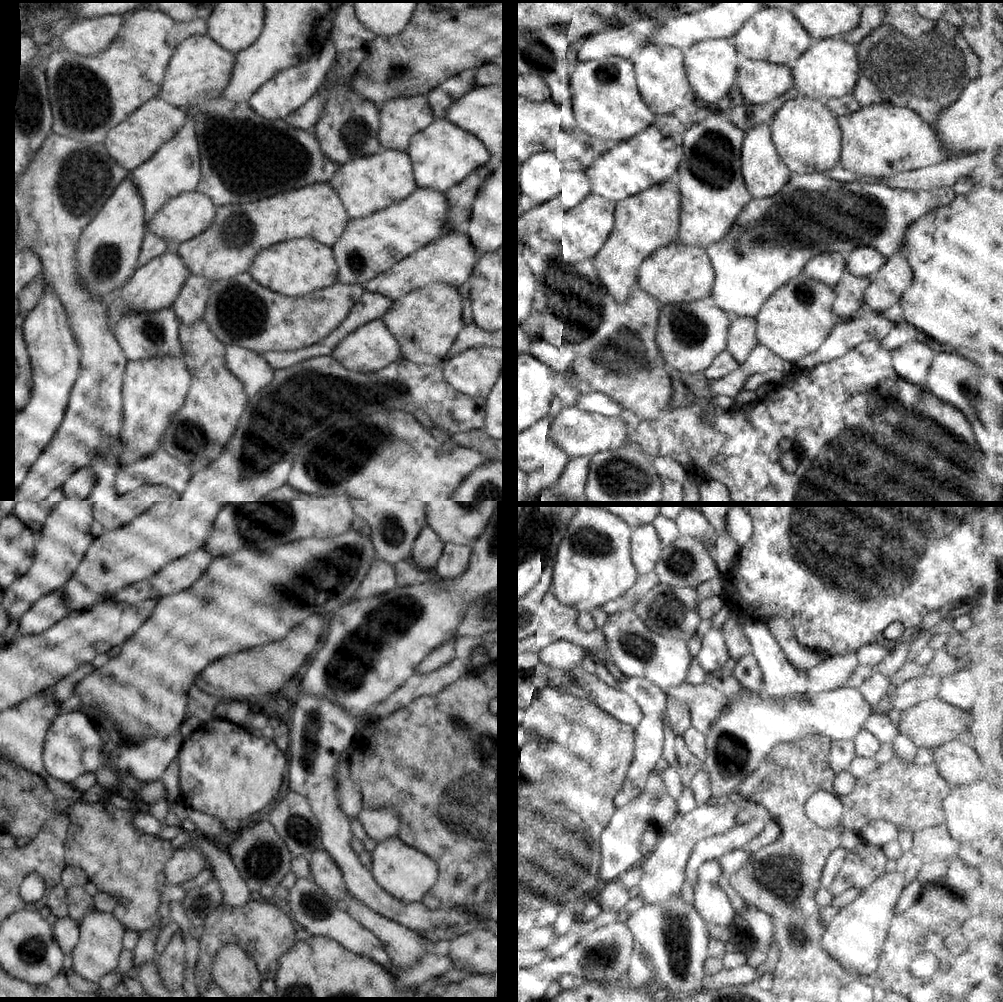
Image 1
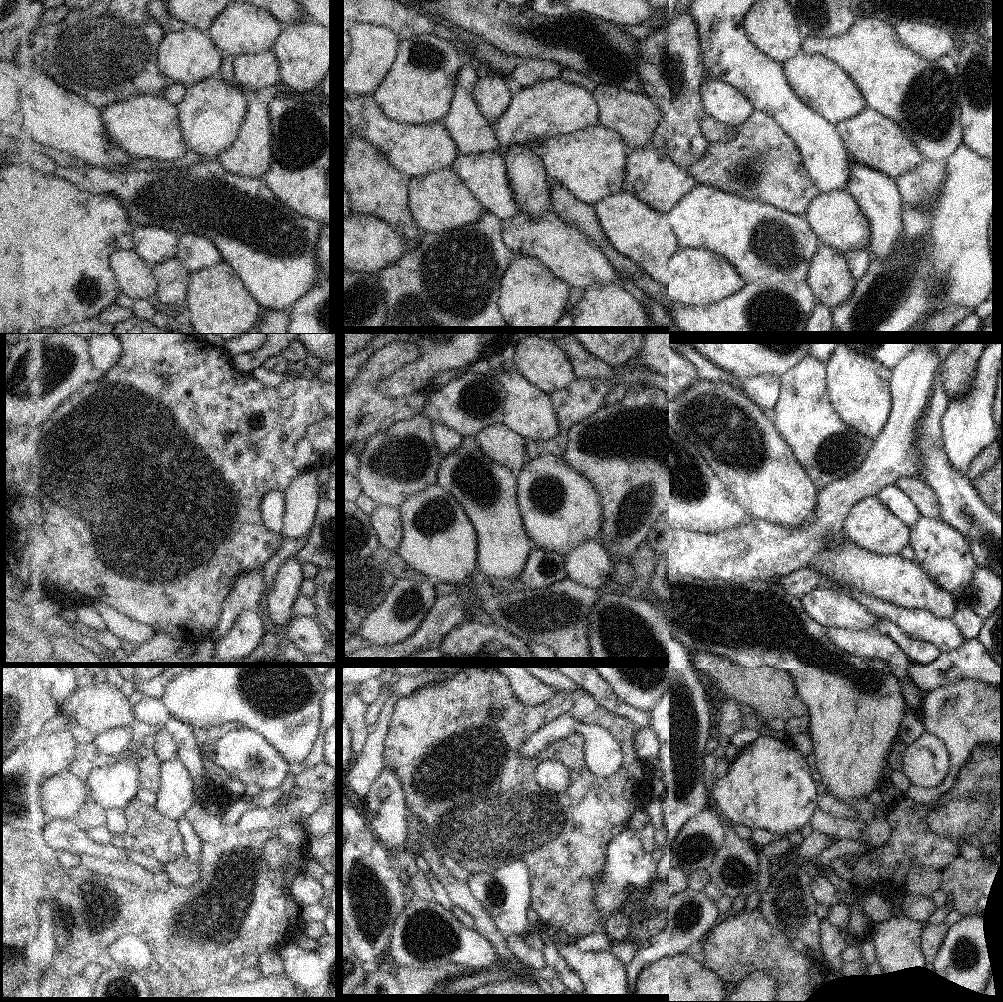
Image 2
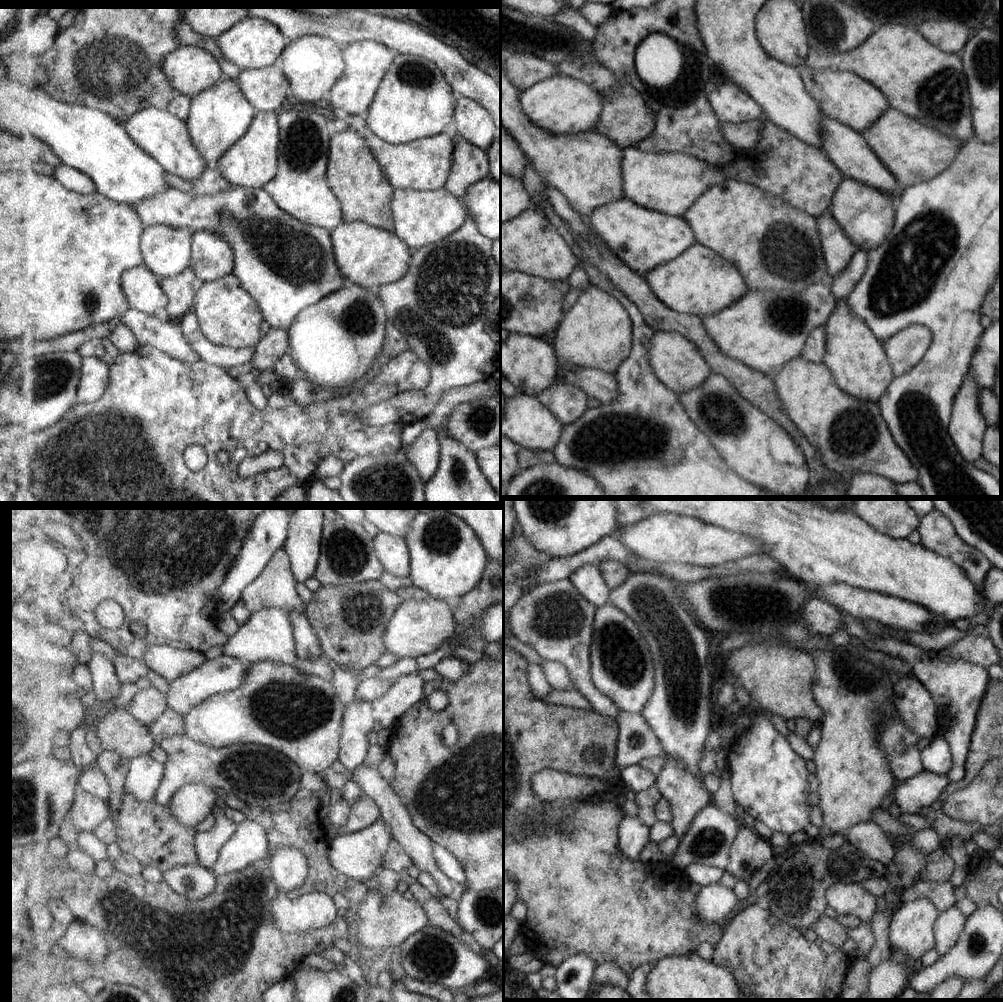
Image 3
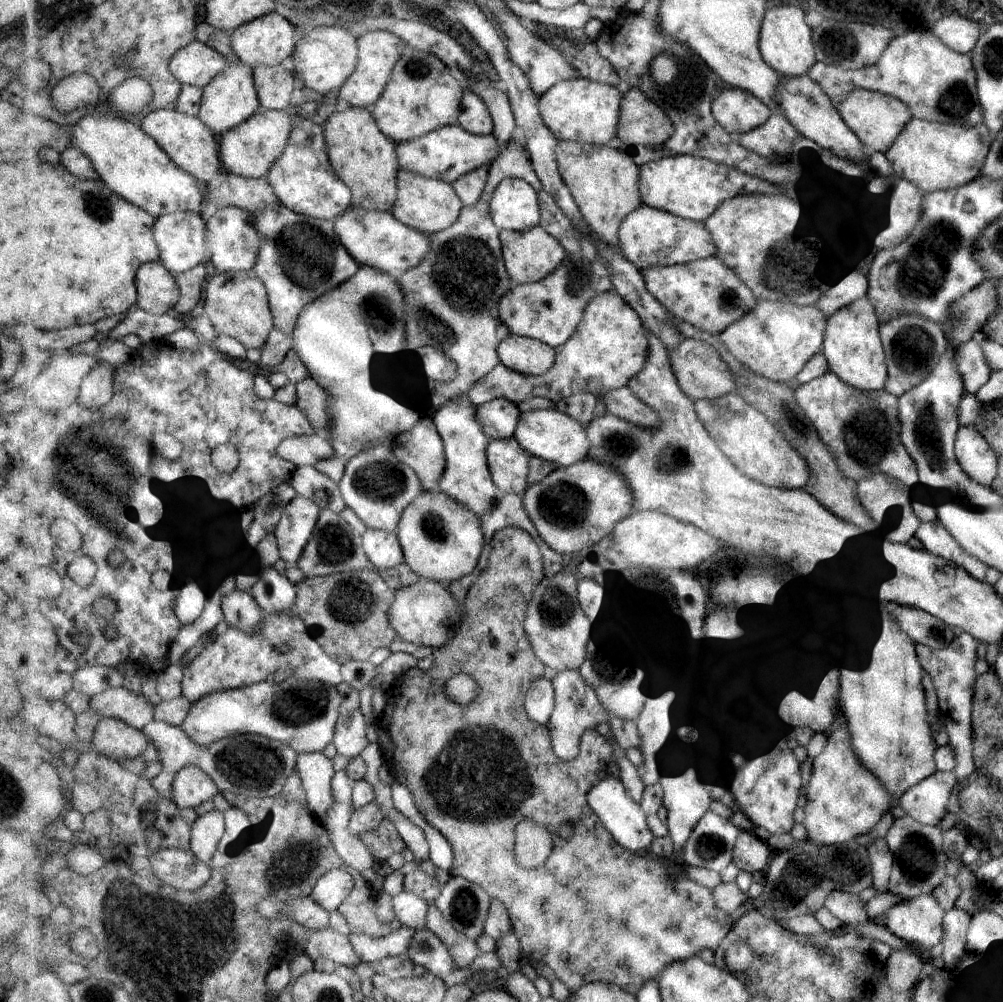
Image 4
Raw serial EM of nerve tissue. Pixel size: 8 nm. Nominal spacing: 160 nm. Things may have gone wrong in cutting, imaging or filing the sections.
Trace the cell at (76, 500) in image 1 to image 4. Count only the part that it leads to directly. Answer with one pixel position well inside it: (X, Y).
(862, 428)

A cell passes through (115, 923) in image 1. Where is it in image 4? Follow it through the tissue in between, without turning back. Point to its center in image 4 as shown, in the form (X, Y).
(920, 920)

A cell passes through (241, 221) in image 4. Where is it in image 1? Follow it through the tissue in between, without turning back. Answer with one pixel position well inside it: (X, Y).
(826, 268)

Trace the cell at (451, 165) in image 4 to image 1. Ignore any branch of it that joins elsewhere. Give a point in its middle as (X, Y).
(627, 168)

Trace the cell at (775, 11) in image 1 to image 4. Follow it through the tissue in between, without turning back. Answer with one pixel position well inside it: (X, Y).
(272, 40)

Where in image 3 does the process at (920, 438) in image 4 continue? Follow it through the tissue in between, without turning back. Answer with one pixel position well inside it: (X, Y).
(946, 246)

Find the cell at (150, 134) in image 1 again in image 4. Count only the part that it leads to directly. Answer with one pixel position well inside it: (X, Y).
(937, 158)

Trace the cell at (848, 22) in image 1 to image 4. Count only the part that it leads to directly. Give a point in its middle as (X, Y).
(228, 5)

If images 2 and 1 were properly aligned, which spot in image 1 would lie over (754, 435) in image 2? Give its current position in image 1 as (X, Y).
(261, 418)

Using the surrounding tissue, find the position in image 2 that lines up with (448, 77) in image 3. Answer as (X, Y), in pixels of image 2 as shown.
(460, 60)

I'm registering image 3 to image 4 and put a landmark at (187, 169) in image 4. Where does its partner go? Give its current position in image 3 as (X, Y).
(184, 177)

